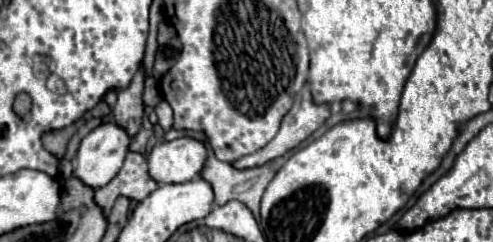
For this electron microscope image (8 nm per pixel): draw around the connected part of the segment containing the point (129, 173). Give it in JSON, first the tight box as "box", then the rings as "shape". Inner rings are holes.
{"box":[94,151,158,215],"shape":[[[128,151],[118,175],[106,187],[100,187],[94,191],[94,201],[102,209],[102,213],[108,215],[116,197],[124,195],[128,199],[140,201],[146,195],[150,195],[156,187],[158,183],[148,175],[146,157],[140,153]]]}

